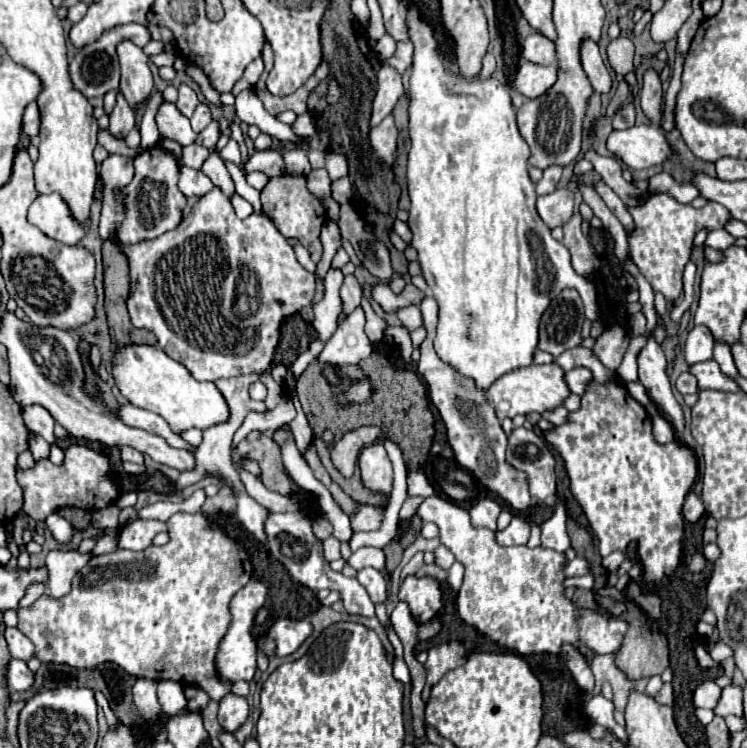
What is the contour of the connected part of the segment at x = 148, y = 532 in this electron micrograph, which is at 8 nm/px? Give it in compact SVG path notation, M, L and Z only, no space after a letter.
M135 520L127 524L119 532L119 548L129 548L129 550L145 550L151 546L151 540L155 534L165 532L167 526L165 522L157 520Z

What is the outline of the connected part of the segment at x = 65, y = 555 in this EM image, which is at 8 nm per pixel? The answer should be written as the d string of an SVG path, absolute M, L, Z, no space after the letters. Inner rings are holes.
M51 550L45 560L45 568L49 574L47 592L53 598L61 598L71 590L73 576L89 562L89 554L79 552L63 552L63 550Z

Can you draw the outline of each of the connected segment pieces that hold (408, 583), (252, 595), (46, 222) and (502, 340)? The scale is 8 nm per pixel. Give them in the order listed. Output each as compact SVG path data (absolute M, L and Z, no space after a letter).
M407 576L399 590L399 600L403 600L409 606L413 618L419 624L429 622L443 608L443 594L439 582L431 576Z
M251 578L249 584L245 584L231 600L231 626L227 630L227 634L223 636L223 640L219 642L219 652L215 656L215 664L217 664L217 658L219 658L219 674L221 678L229 680L229 682L237 682L237 680L251 680L255 670L257 670L257 640L251 632L253 628L253 620L255 620L255 614L257 610L265 604L269 596L269 584L257 580L257 578Z
M55 192L39 196L31 204L29 222L41 232L45 232L49 238L59 240L63 244L77 244L89 232L91 226L91 220L87 220L85 224L77 224L65 200L61 200L61 196Z
M407 2L407 34L409 40L415 46L413 54L413 72L411 72L411 88L409 88L409 134L411 134L411 150L409 150L409 166L407 166L407 184L409 184L409 196L411 196L411 210L409 210L409 228L413 232L411 246L419 252L419 262L423 268L423 276L433 292L433 298L439 302L439 326L435 336L435 352L443 362L453 366L463 376L471 378L475 386L483 392L489 390L489 386L501 378L503 374L519 368L529 366L533 362L533 354L539 344L539 322L545 312L545 308L551 302L551 292L561 292L567 286L573 286L583 298L585 298L585 314L587 318L597 318L597 302L595 302L595 286L591 286L585 278L581 278L573 266L569 250L557 242L551 236L551 230L547 224L539 218L535 210L535 184L531 182L527 174L527 162L529 162L529 146L525 144L523 136L519 134L517 120L515 120L515 108L509 96L509 90L495 78L465 78L461 74L451 72L445 66L445 58L441 56L439 42L433 36L433 28L423 22L417 6L413 2Z

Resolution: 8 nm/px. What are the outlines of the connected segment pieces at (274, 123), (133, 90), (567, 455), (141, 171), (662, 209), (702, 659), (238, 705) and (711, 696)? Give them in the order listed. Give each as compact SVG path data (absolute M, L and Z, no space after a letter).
M243 90L239 92L239 96L235 97L235 111L236 116L245 122L245 124L255 124L261 128L261 132L269 134L269 136L275 136L277 140L291 140L291 142L297 142L297 136L295 132L291 130L291 126L279 122L275 116L271 116L261 100L257 98L257 94L253 90Z
M121 42L117 46L119 62L121 62L121 86L119 92L125 96L133 112L137 114L139 106L145 104L153 90L153 76L149 70L149 56L135 46L133 42Z
M591 382L587 392L583 394L581 408L577 412L571 412L571 420L551 432L543 432L543 436L565 460L565 468L571 480L571 492L579 500L593 534L599 538L599 554L607 556L615 550L625 552L631 542L637 542L639 558L645 566L643 584L649 590L659 586L661 580L679 566L683 538L681 508L687 492L697 478L697 460L693 452L679 442L671 442L665 446L657 444L653 440L649 414L617 382Z
M161 146L149 148L135 158L135 178L123 190L127 194L127 216L121 226L121 240L125 244L153 240L181 222L181 212L187 198L185 194L179 192L177 178L179 178L179 164Z
M651 194L641 206L629 208L635 230L629 234L629 256L639 266L647 282L655 292L661 292L669 302L677 300L683 292L683 270L691 256L691 244L701 228L717 230L731 220L725 206L707 202L707 206L695 210L691 204L681 204L669 194Z
M699 645L695 648L695 656L697 658L698 664L702 668L713 668L719 666L719 663L715 662L713 658L711 658L708 651L706 651L703 645Z
M227 692L219 700L219 724L227 732L235 732L247 720L247 714L249 714L249 706L247 706L245 696L237 696L233 692Z
M703 682L695 694L693 694L693 704L699 708L715 708L721 698L721 686L715 682Z

